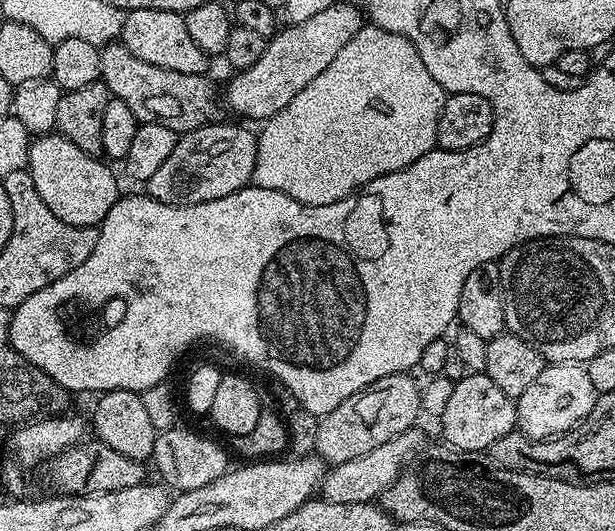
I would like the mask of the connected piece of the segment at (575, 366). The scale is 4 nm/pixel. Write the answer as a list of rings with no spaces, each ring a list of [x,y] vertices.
[[[572,363],[547,364],[536,375],[536,380],[516,399],[518,407],[517,428],[526,436],[537,441],[546,441],[549,437],[561,437],[569,429],[575,429],[578,422],[592,411],[599,393],[592,387],[585,364]]]

